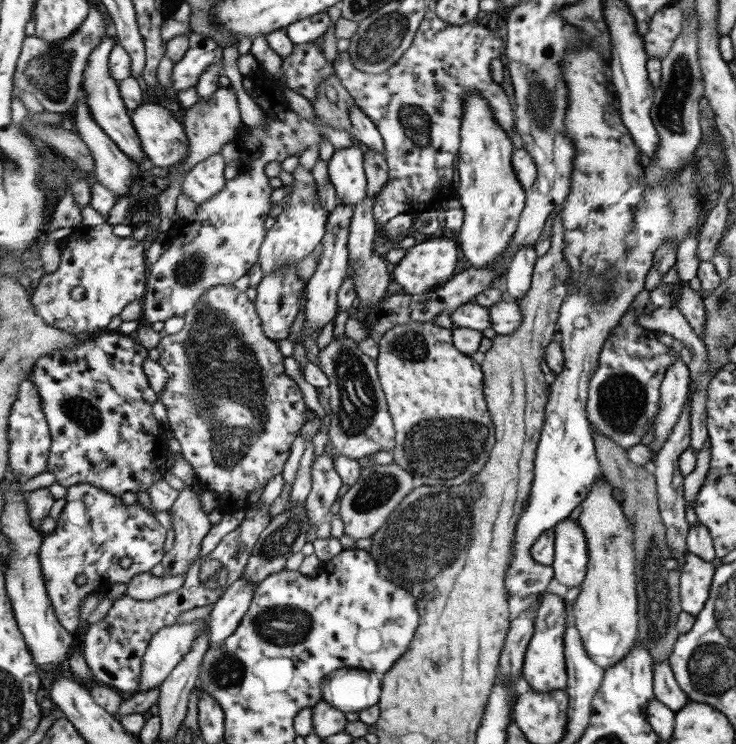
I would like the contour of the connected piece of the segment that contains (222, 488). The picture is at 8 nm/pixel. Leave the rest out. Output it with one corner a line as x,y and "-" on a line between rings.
234,284
214,287
206,292
206,296
202,296
201,303
187,314
185,327
179,333
164,337
158,347
160,351
158,361
170,373
170,382
160,394
161,402
167,407
170,428
177,440
183,445
183,455
196,469
200,485
205,485
208,490
217,492
220,495
220,508
224,516
240,512
242,509
249,510
259,500
262,500
262,494
264,494
266,486
270,484
270,480
284,472
284,468
286,468
286,464
290,460
290,454
292,454
292,446
294,446
300,430
308,424
308,416
306,416
308,406
306,400
304,400
304,392
298,386
298,382
286,374
286,364
284,364
286,355
280,350
278,340
272,340
266,334
258,306
252,302
252,298
248,298
246,291
242,292

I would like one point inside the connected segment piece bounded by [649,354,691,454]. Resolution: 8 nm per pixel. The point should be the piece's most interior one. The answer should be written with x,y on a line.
674,389

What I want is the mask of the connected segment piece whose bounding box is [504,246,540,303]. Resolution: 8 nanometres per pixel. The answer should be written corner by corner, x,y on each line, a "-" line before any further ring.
526,246
516,254
516,258
512,262
504,286
518,303
522,302
522,298
526,298
526,294
534,284
538,260
540,258
536,254
536,246

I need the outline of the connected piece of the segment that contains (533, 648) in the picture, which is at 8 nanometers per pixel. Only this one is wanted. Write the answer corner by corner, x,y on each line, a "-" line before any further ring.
545,593
537,612
537,631
530,643
524,670
525,686
540,692
552,692
567,688
567,664
565,661
566,608
564,599
556,594

